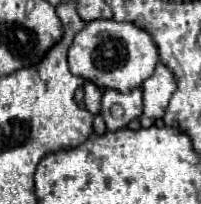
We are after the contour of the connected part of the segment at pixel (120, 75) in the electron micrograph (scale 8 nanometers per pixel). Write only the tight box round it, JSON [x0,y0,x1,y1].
[68,20,158,92]

